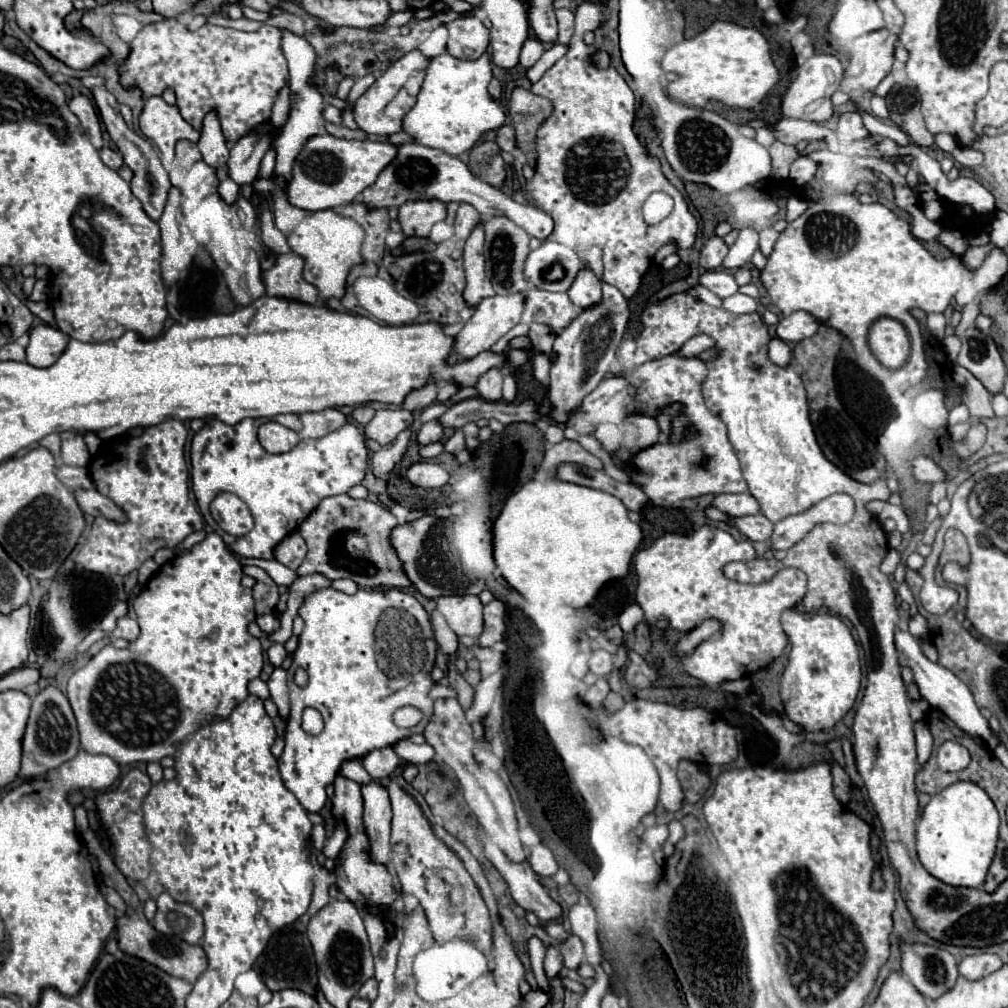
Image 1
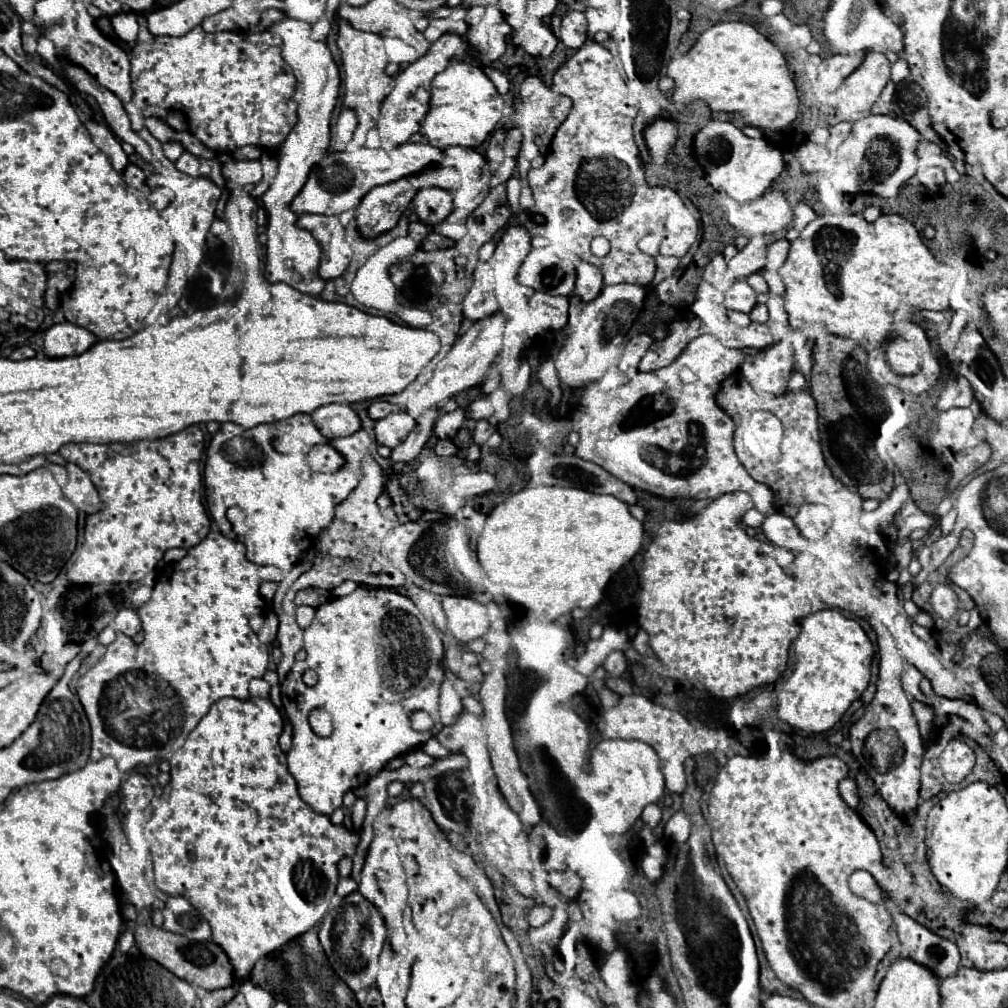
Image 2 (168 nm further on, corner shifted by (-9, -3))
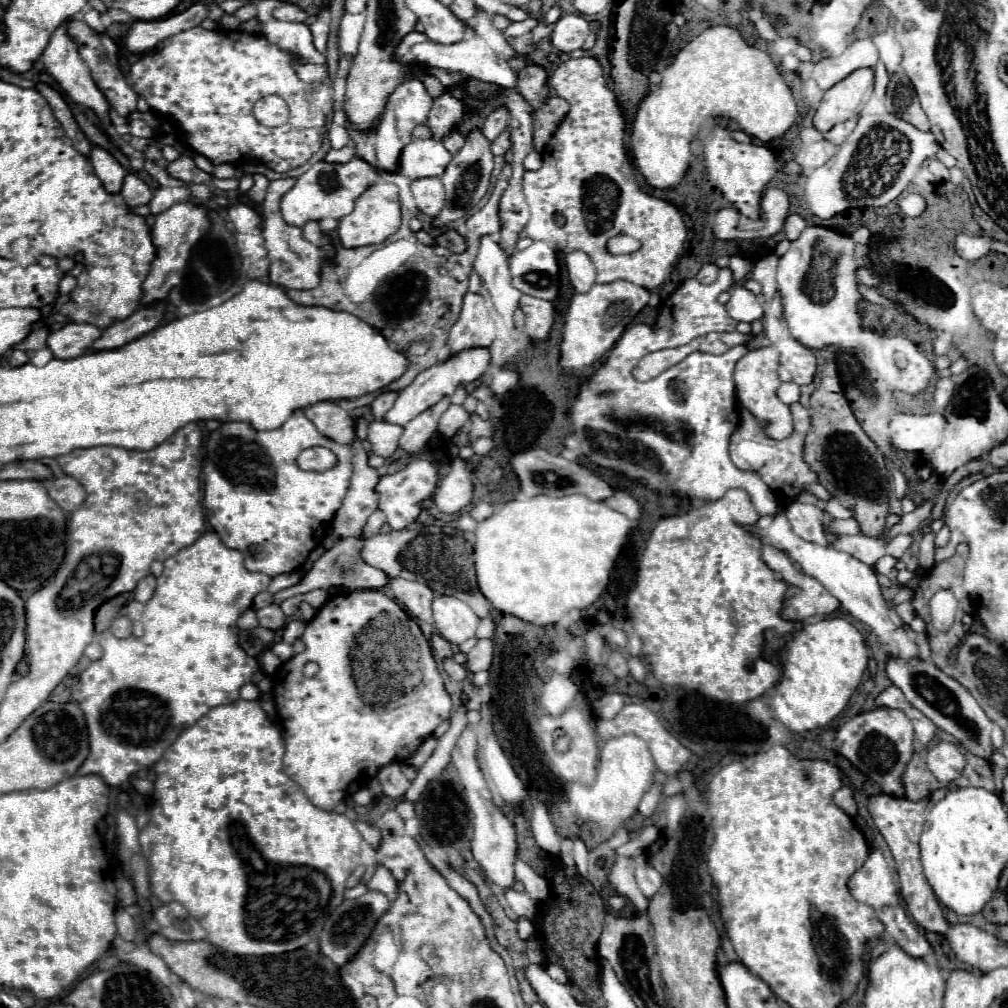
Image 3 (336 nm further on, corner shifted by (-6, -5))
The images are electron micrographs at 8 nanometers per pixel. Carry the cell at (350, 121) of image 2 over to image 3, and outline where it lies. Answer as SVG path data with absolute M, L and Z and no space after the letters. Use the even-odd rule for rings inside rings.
M335 123L329 129L329 139L331 139L331 147L333 149L341 149L341 147L345 147L351 141L347 129L341 127L341 125L335 125Z

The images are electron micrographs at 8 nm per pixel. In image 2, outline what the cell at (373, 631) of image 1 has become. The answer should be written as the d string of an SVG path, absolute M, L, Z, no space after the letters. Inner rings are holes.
M358 585L346 597L334 597L316 609L312 625L304 631L304 651L306 669L314 669L318 683L314 687L300 683L296 689L298 711L292 713L294 725L294 745L288 757L288 771L298 783L298 793L304 803L316 813L330 815L334 809L342 807L342 797L346 791L362 787L368 777L374 777L392 757L402 755L418 743L428 741L438 735L442 723L438 719L438 693L444 679L444 643L438 627L428 621L414 601L398 593L396 589L374 589ZM312 709L326 709L332 717L334 731L328 737L318 737L308 725L308 713ZM426 711L434 719L434 729L418 733L410 727L410 713Z

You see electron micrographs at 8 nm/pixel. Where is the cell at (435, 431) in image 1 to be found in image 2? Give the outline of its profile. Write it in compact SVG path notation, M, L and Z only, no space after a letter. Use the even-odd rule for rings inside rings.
M456 409L456 411L452 411L452 413L440 413L438 421L434 423L434 435L436 435L438 439L452 437L452 435L460 429L460 425L462 425L464 419L466 419L466 417L464 417L464 409Z

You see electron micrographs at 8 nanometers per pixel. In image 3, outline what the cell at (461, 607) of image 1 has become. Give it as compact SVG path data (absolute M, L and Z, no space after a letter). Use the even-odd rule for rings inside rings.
M439 595L433 599L433 617L439 635L455 645L475 637L475 629L479 625L479 617L473 609L451 595Z

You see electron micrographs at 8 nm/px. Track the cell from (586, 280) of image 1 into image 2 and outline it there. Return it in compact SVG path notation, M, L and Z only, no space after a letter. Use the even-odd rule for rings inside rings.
M578 263L578 281L576 281L576 295L582 297L586 303L598 297L604 289L604 277L602 271L596 265L590 263Z

